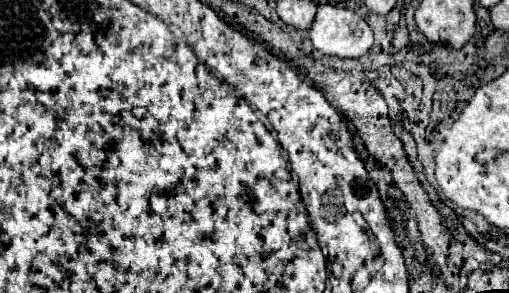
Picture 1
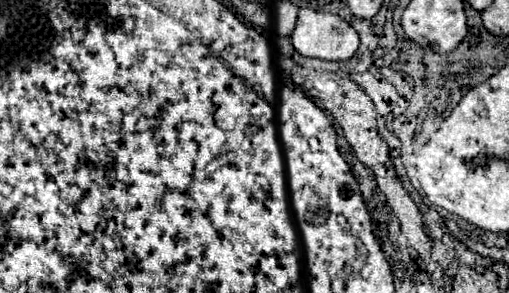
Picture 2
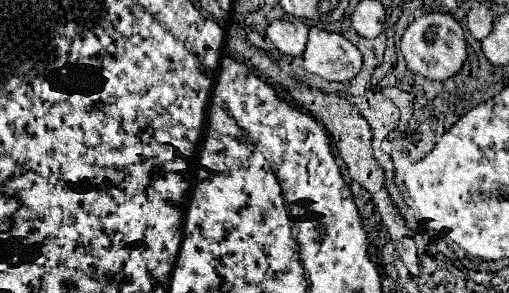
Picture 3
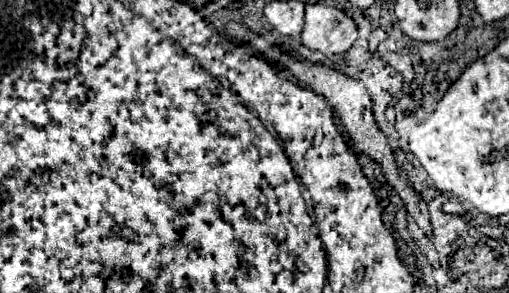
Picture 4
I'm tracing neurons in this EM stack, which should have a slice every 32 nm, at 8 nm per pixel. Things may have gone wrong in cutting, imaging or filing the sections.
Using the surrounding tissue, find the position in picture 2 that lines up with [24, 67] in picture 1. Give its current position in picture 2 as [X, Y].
[31, 66]

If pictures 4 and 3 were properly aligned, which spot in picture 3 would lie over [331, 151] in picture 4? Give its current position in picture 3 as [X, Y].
[324, 179]

